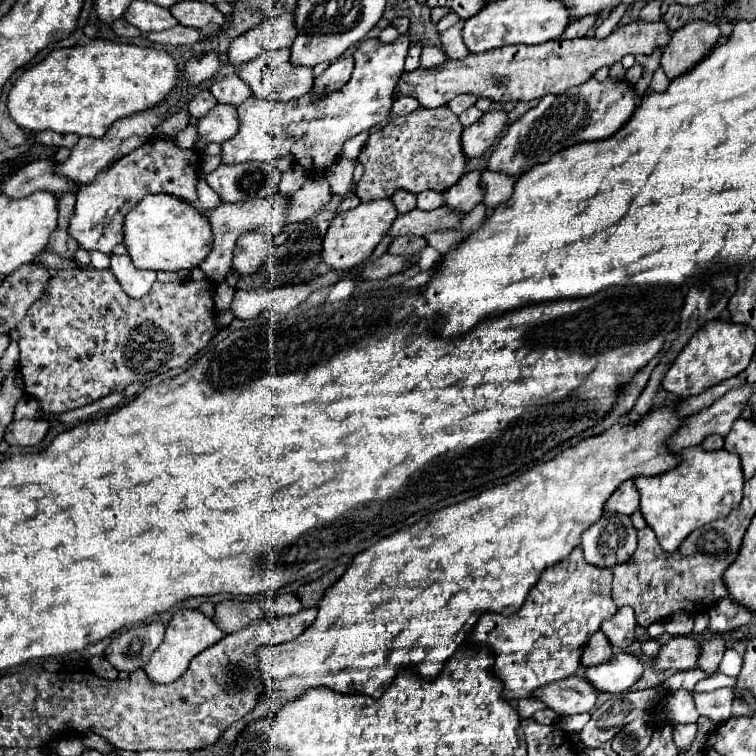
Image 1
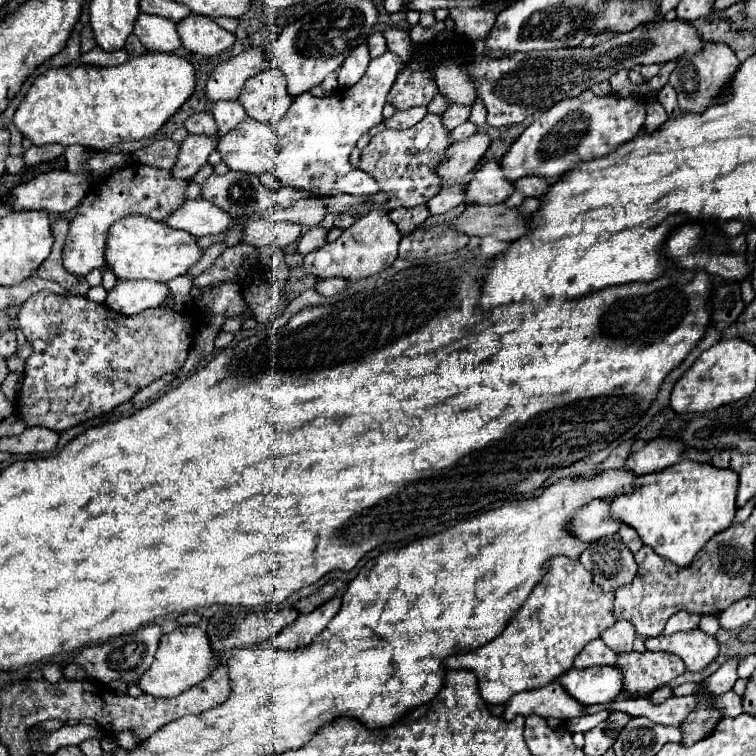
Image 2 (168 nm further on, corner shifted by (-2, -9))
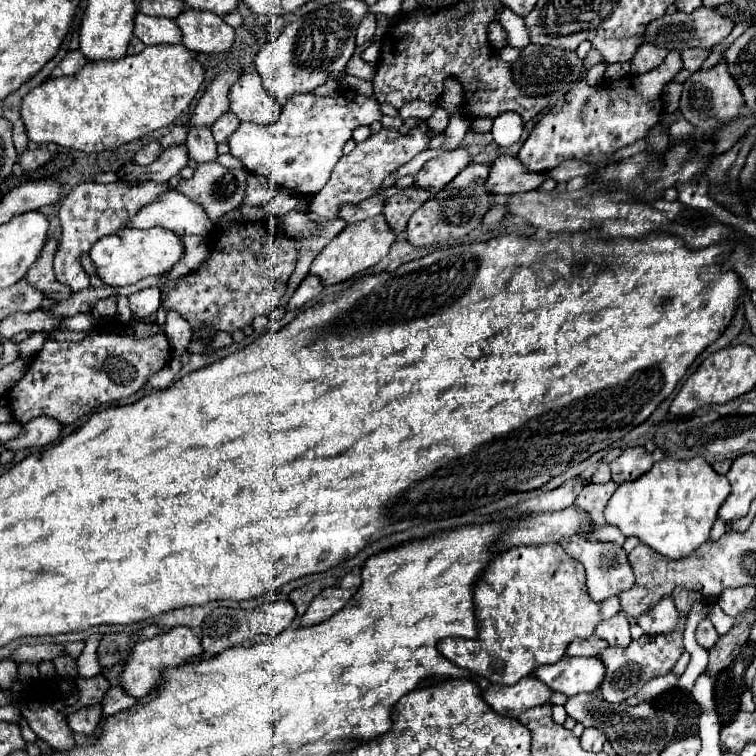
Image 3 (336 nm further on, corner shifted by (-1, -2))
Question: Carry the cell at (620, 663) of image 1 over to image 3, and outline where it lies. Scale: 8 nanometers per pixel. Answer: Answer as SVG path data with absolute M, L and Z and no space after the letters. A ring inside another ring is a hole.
M565 655L559 663L537 667L533 677L543 681L551 691L559 691L569 697L583 691L597 691L605 677L605 667L597 657Z

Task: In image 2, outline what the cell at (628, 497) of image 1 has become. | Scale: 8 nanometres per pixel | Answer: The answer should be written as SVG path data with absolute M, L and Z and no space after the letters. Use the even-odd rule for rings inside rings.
M606 498L592 500L588 506L584 506L572 520L570 530L574 536L594 542L604 536L612 536L620 530L622 522L616 522L610 516L610 502Z

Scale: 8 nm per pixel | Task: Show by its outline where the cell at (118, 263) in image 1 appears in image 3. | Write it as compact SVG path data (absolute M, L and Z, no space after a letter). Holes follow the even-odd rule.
M149 287L149 289L129 295L129 307L131 307L133 317L141 321L153 315L159 309L159 299L161 299L161 291L157 287Z

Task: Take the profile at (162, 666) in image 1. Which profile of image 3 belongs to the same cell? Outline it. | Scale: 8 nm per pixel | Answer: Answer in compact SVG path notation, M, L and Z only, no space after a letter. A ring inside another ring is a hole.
M175 627L167 633L155 635L153 639L141 641L133 647L133 653L129 657L129 661L125 663L123 673L119 675L119 685L123 687L123 691L135 699L141 699L145 695L151 693L151 689L161 681L161 671L169 665L181 665L187 663L189 659L195 659L203 653L201 647L201 639L193 633L193 629L189 627Z

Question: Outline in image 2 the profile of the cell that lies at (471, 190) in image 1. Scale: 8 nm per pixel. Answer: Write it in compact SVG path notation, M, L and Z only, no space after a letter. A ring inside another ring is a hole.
M486 162L474 172L472 182L466 184L466 204L500 204L514 192L512 182L504 180L498 162Z

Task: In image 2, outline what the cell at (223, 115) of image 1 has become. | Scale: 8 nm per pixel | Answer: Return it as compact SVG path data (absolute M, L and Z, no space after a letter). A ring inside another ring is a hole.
M190 134L180 148L180 156L172 168L172 174L176 178L192 178L204 164L208 164L208 156L216 150L220 142L220 134L214 136L202 136L202 134Z

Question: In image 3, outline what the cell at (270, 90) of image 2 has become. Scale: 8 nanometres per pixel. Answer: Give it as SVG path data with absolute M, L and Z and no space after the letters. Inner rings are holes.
M247 71L231 87L231 93L229 93L229 111L235 113L239 121L251 121L251 123L259 123L259 125L271 125L271 123L275 123L275 119L279 119L281 105L263 87L263 81L259 79L259 73L257 71Z

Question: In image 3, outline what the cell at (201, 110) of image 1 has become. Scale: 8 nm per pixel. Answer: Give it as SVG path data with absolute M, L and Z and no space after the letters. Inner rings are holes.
M189 127L185 145L187 145L189 157L195 159L197 163L217 159L217 143L215 143L209 127Z

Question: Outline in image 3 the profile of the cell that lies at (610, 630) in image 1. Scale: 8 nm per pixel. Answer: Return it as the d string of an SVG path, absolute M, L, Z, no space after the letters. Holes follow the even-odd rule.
M617 613L615 617L611 617L599 625L595 629L595 635L605 639L611 647L627 647L631 643L629 619L623 613Z

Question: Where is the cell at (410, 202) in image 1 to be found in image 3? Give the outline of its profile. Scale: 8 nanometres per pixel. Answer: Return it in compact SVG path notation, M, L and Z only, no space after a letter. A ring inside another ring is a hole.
M409 187L397 195L391 195L387 199L387 205L385 205L385 221L387 225L395 231L395 233L401 233L405 231L407 227L407 221L409 217L413 215L415 209L419 209L427 199L429 199L429 191L425 189L419 189L419 187Z

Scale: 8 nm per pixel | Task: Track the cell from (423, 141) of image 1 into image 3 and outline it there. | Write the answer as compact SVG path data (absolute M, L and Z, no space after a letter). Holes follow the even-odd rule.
M427 127L411 129L409 135L401 135L395 129L381 129L379 133L373 133L369 139L357 143L357 147L349 155L343 155L339 159L327 185L311 197L309 211L319 215L323 221L337 219L337 213L343 205L359 205L361 201L375 195L381 189L383 179L389 177L407 161L411 161L417 153L427 149L427 143L429 143Z

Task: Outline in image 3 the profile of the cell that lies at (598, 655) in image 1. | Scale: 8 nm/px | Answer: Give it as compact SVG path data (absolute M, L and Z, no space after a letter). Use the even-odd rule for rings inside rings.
M589 637L589 639L573 639L573 643L567 645L567 655L571 657L597 657L597 653L601 653L607 647L607 643L599 637Z

